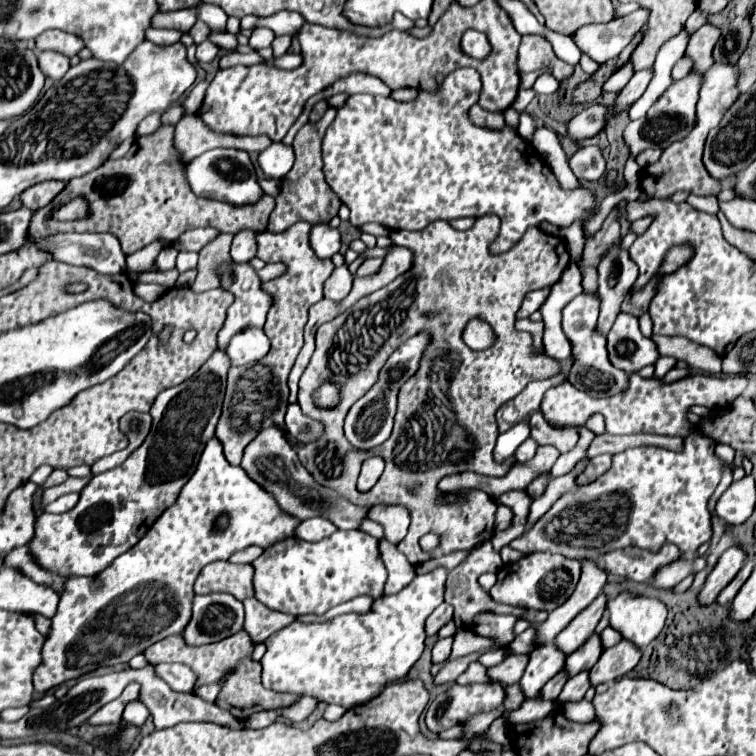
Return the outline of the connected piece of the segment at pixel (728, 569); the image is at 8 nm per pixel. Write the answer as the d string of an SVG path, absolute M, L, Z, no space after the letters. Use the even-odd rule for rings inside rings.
M731 546L729 550L725 550L699 592L699 598L697 598L699 604L703 604L703 606L713 604L717 600L721 588L727 586L735 578L735 574L741 570L743 560L745 560L745 552L739 546Z

